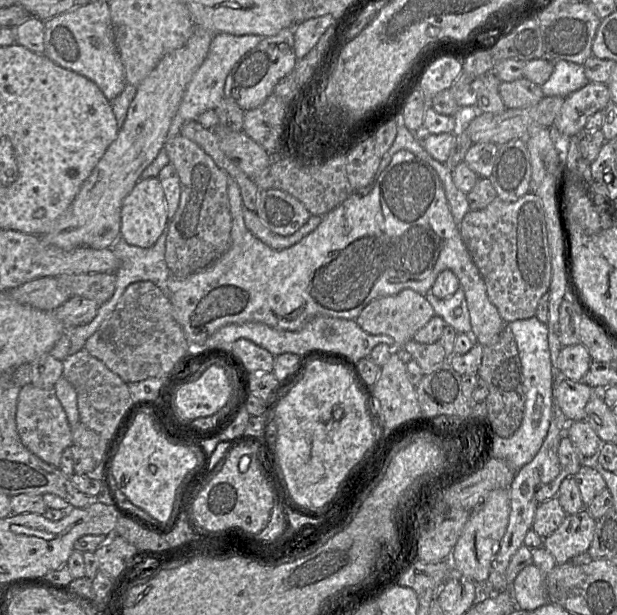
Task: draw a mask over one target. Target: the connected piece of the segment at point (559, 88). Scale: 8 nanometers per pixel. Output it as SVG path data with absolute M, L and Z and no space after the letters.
M559 60L555 62L550 78L541 86L541 89L545 96L566 98L588 82L583 65Z

